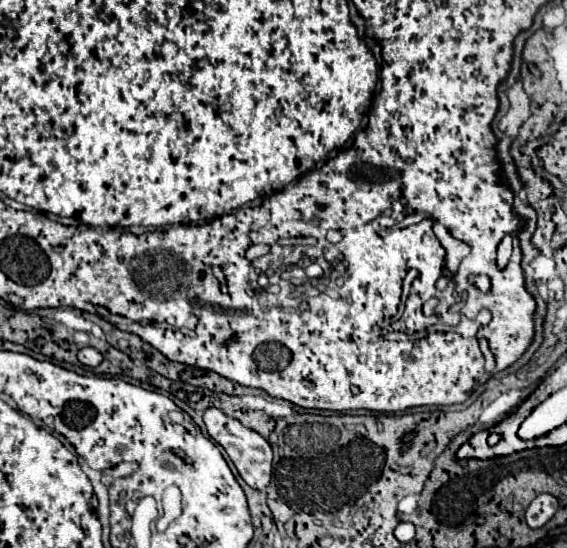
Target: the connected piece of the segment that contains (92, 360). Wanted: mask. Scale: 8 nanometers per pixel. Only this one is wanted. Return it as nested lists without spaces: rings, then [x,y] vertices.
[[[83,347],[83,349],[79,349],[79,361],[83,363],[83,365],[87,365],[87,367],[97,367],[101,361],[103,361],[103,357],[101,357],[101,353],[97,351],[97,349],[93,349],[93,347]]]

